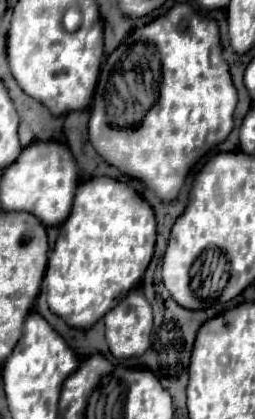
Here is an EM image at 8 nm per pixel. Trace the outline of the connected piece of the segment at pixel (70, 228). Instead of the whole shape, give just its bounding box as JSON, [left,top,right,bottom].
[43,176,157,328]

